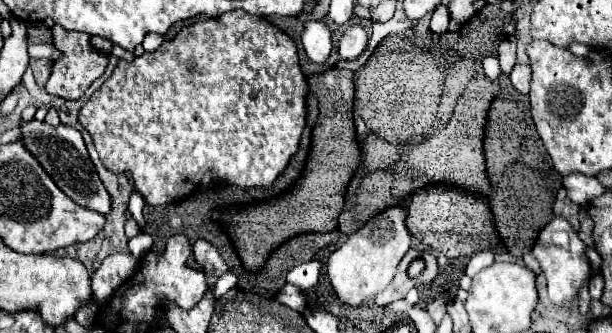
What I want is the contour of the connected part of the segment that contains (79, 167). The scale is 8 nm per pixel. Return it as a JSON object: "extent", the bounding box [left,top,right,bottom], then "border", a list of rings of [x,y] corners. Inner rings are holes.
{"extent":[21,122,111,214],"border":[[[23,122],[21,124],[23,130],[23,142],[27,146],[27,150],[41,162],[41,166],[47,170],[47,174],[55,180],[55,184],[77,204],[95,210],[99,214],[109,214],[111,210],[111,198],[109,192],[105,190],[101,178],[97,176],[97,170],[87,154],[83,136],[79,130],[71,128],[71,126],[49,126],[47,122]]]}

